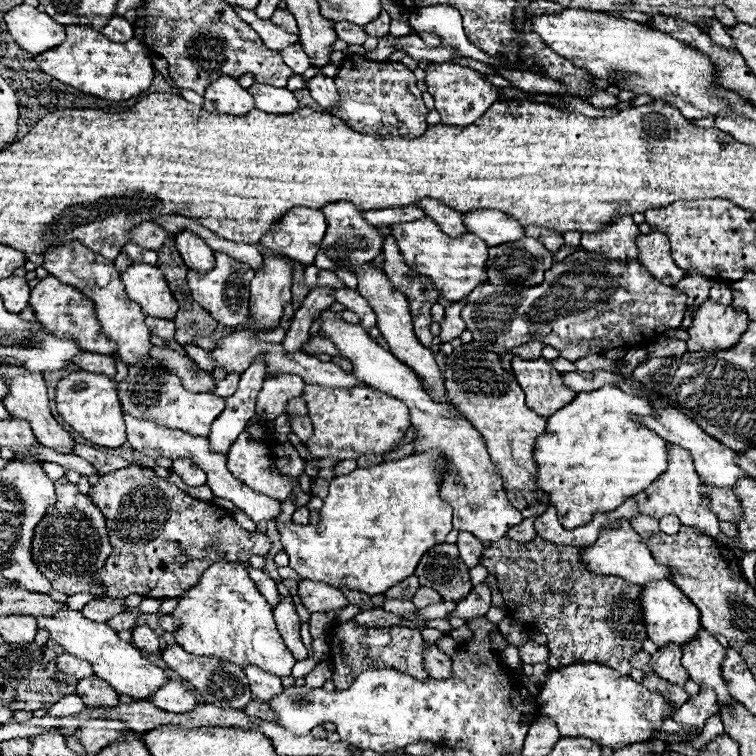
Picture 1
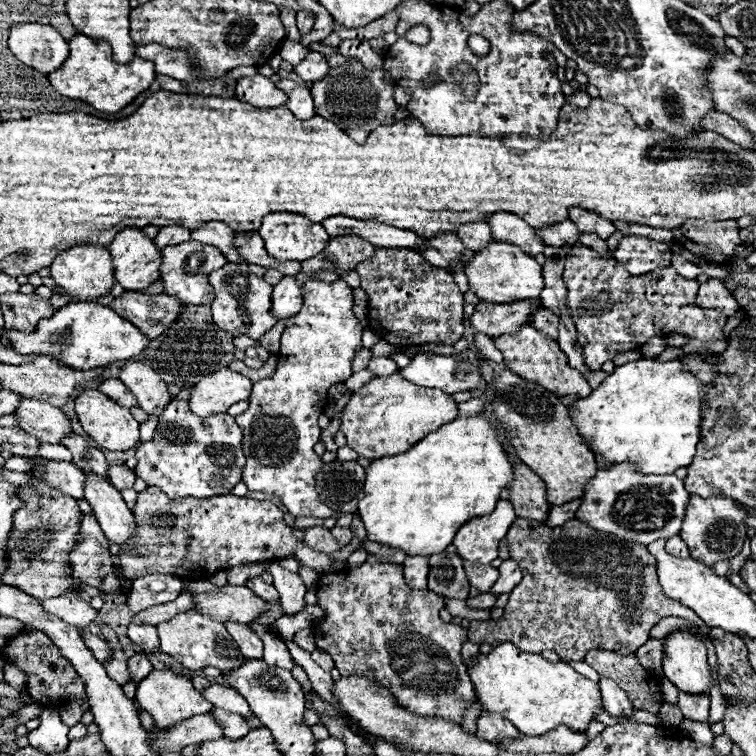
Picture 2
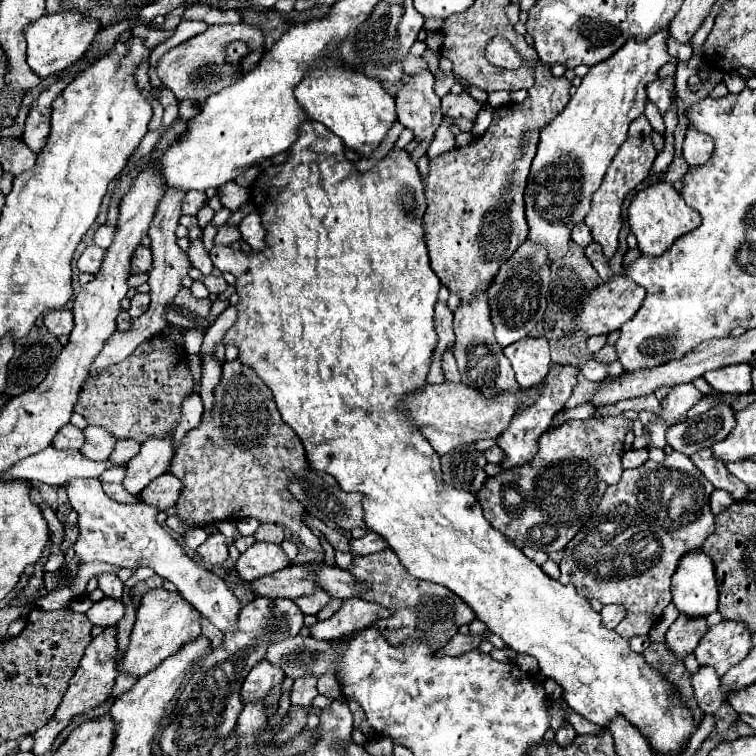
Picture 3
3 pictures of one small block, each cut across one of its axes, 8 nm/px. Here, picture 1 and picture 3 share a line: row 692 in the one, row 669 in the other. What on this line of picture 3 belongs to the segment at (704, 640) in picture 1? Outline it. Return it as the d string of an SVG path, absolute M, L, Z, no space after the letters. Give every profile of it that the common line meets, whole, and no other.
M722 620L712 626L694 654L700 666L712 666L720 676L724 676L732 666L748 656L752 650L752 632L744 622Z

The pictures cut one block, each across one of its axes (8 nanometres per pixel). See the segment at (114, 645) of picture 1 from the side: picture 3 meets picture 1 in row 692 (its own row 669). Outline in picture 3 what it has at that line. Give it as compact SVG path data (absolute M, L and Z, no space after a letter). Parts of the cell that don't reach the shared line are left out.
M164 588L148 590L140 606L136 610L136 624L130 634L130 646L118 664L120 672L130 672L136 678L148 674L148 670L154 670L164 658L172 656L180 646L184 646L188 640L196 638L200 634L200 612L194 610L190 602L186 602L178 592L168 592Z

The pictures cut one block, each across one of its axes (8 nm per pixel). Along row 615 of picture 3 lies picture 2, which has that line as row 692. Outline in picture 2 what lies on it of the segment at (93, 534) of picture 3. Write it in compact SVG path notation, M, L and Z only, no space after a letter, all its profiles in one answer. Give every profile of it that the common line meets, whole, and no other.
M210 684L202 696L214 706L214 708L224 708L226 712L232 712L232 714L240 714L244 718L250 718L252 716L252 710L248 706L248 702L230 686L224 686L224 684Z

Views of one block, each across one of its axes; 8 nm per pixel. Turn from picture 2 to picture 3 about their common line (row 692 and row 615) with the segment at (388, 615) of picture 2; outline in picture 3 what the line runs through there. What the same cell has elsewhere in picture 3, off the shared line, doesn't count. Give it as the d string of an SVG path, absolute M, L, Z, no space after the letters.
M390 548L368 556L356 556L348 572L356 576L358 582L364 582L368 586L368 592L362 596L364 600L382 604L388 610L392 610L390 618L376 622L376 626L384 632L390 644L406 642L412 636L412 638L426 638L432 650L440 650L448 642L448 638L452 638L452 634L458 632L460 626L470 624L476 618L474 610L448 588L412 578Z

